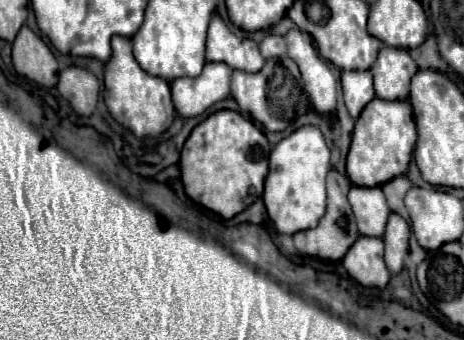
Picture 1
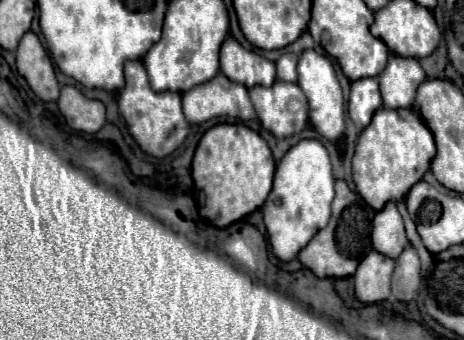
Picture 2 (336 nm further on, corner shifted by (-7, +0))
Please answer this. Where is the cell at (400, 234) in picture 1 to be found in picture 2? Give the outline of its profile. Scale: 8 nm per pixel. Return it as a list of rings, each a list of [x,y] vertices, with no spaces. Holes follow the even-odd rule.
[[[412,246],[396,258],[396,270],[392,276],[392,294],[398,300],[410,302],[420,290],[420,258]]]

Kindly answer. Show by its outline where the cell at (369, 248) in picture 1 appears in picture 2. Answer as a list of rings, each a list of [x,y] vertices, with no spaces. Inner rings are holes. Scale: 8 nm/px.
[[[372,250],[358,266],[354,274],[356,298],[364,304],[382,302],[390,296],[390,276],[394,272],[394,260]]]

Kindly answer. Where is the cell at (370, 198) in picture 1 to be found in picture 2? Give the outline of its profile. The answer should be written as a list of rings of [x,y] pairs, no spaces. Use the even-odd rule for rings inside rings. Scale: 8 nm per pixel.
[[[388,202],[384,206],[384,210],[380,210],[374,216],[372,246],[376,252],[380,252],[384,256],[392,256],[392,258],[398,258],[402,254],[402,250],[408,246],[402,216],[394,202]]]

